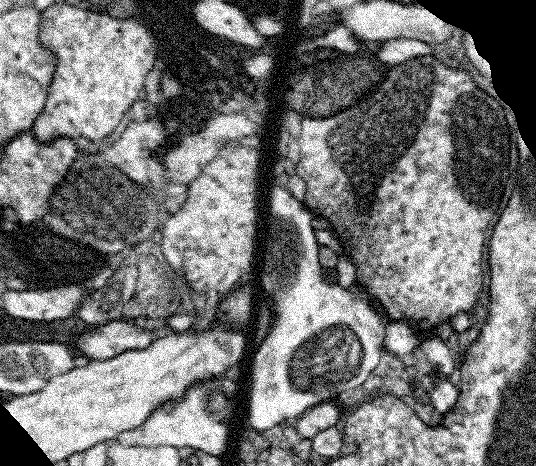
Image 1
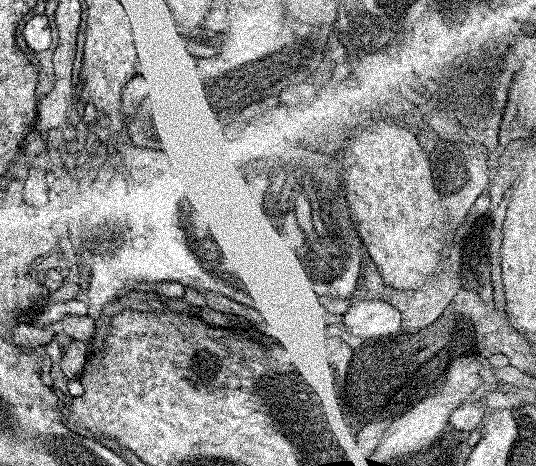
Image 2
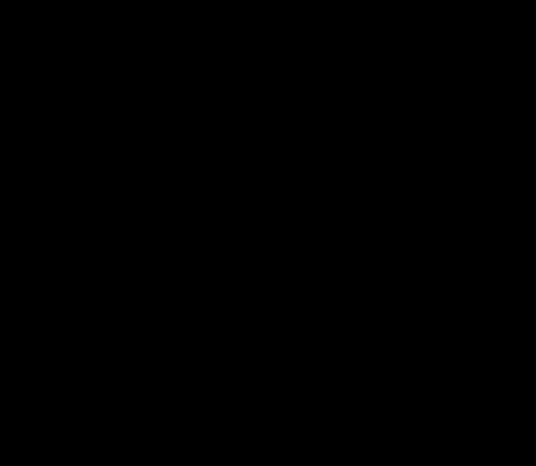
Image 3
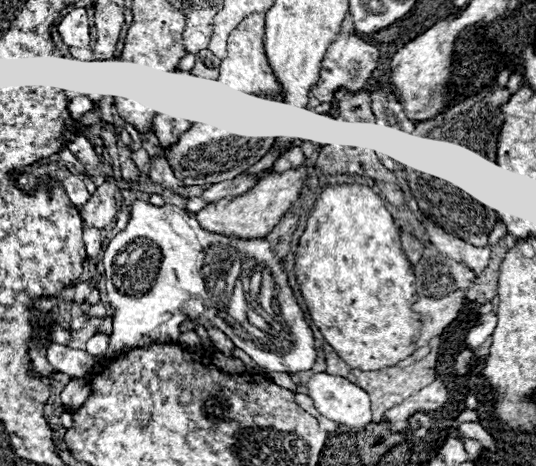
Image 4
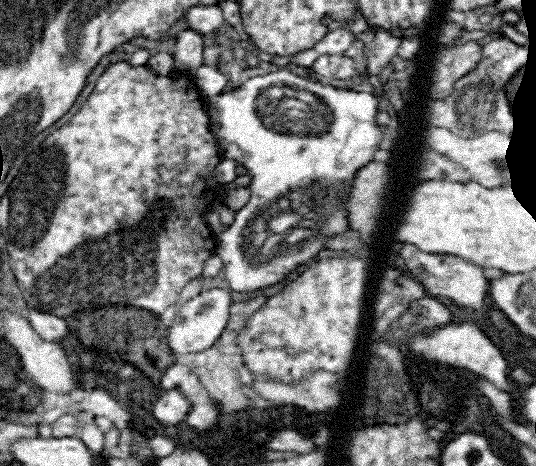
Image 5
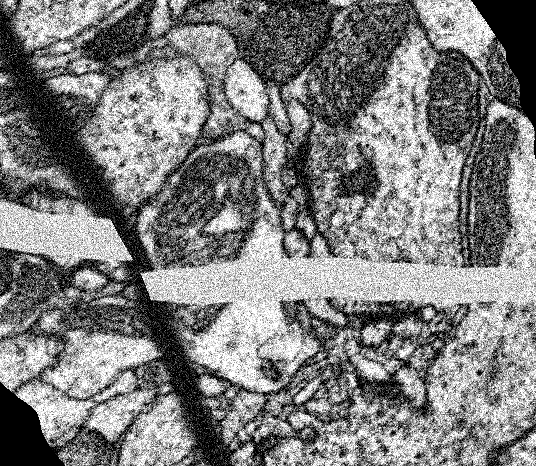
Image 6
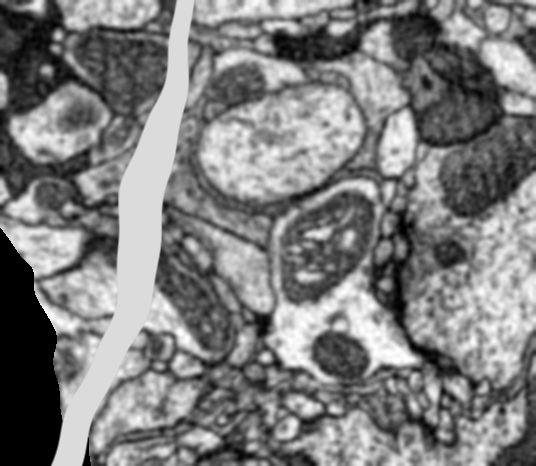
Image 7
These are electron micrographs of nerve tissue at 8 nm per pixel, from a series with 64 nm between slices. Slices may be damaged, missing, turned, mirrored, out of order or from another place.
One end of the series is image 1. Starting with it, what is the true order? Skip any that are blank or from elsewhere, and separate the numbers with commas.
1, 5, 4, 7, 2, 6

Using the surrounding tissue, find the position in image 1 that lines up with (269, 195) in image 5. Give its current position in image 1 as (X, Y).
(308, 269)

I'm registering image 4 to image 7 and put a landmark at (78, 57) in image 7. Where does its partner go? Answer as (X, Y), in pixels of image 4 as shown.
(489, 96)

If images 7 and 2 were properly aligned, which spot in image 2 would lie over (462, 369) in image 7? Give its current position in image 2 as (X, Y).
(90, 364)

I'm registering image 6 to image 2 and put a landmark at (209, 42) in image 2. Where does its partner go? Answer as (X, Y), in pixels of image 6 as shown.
(152, 375)

